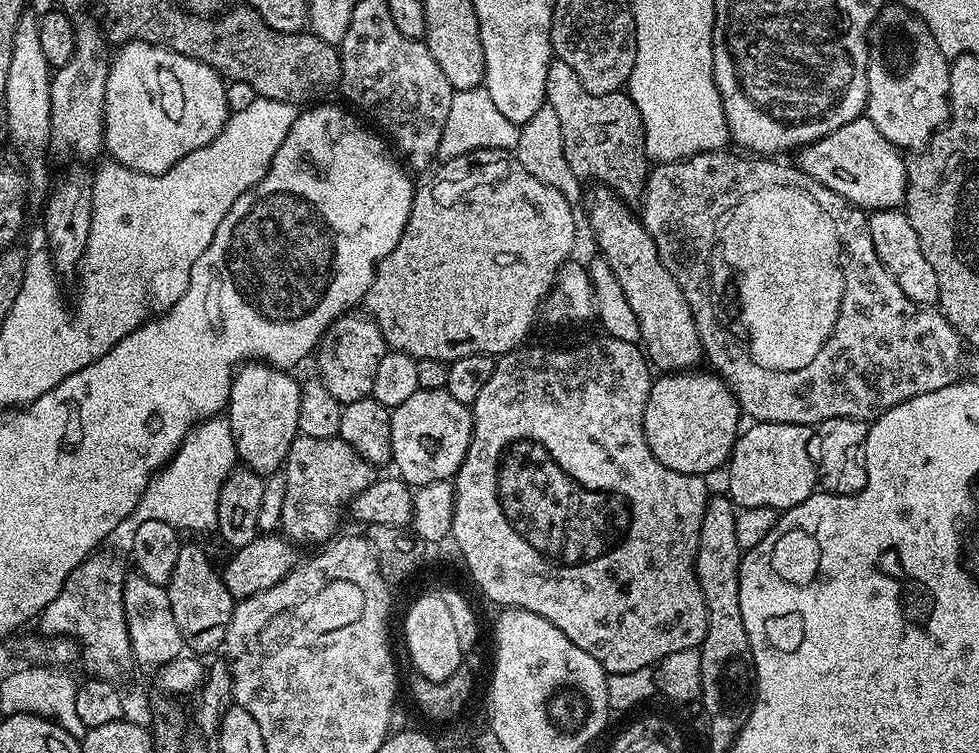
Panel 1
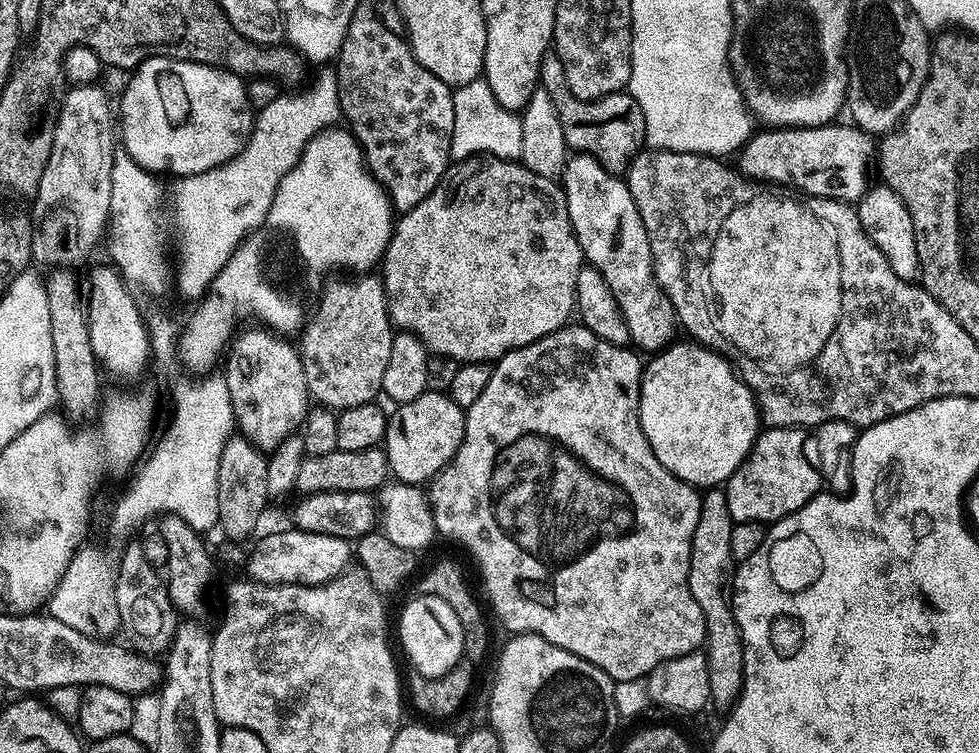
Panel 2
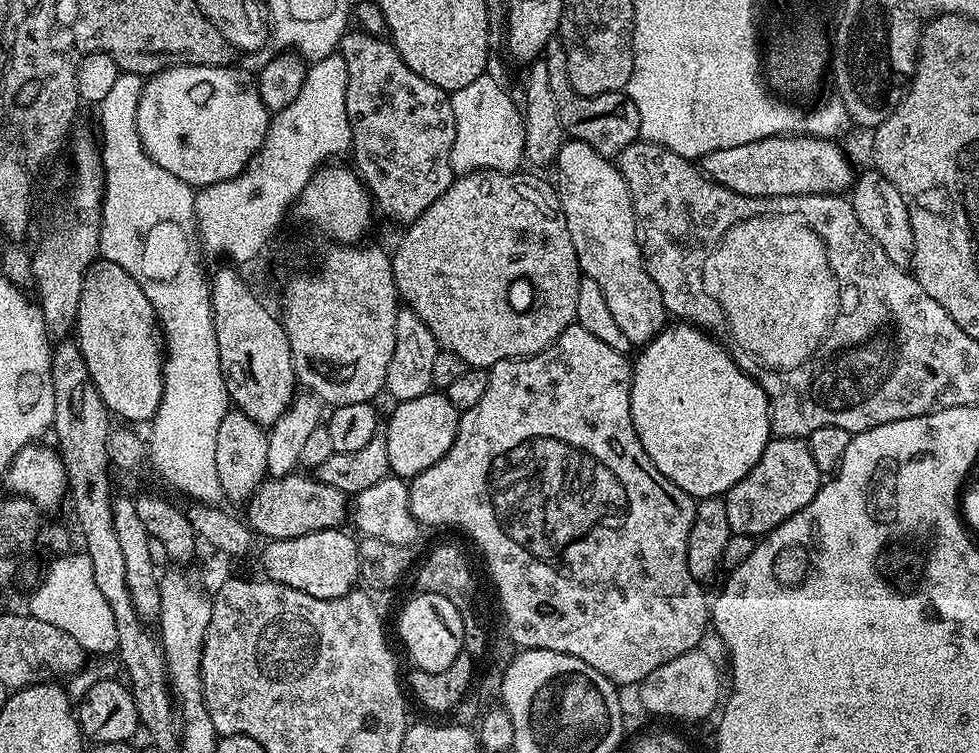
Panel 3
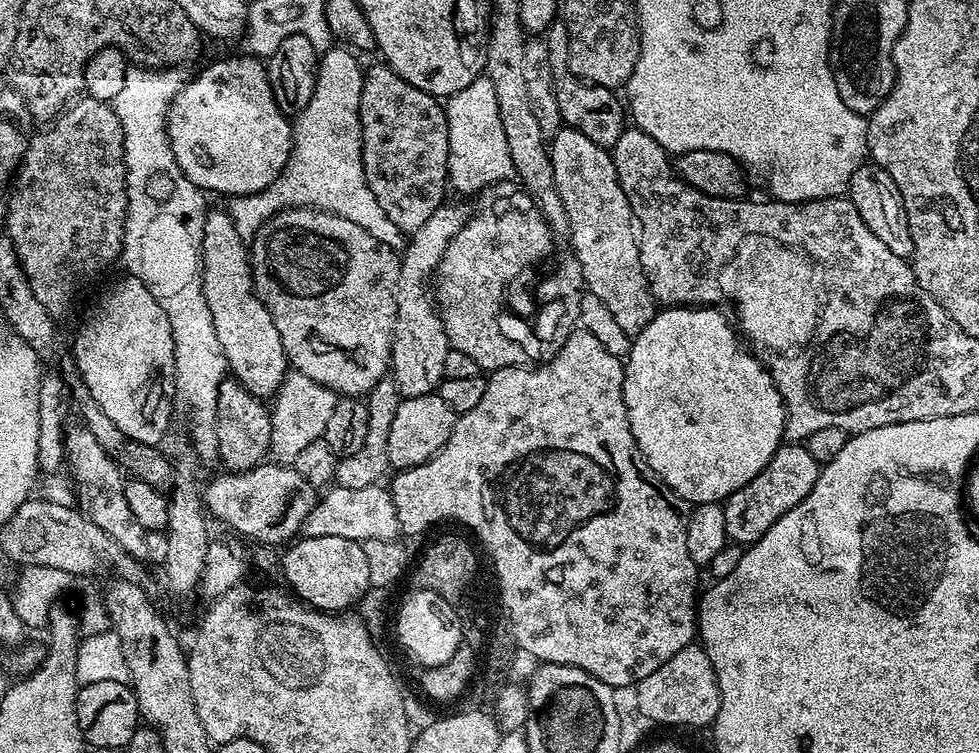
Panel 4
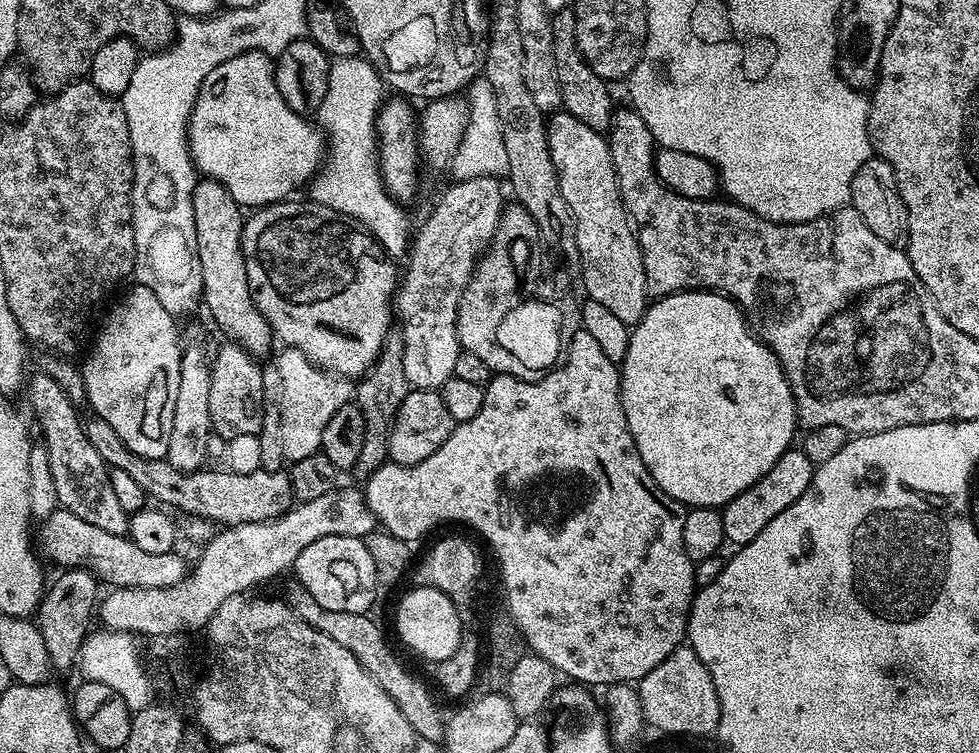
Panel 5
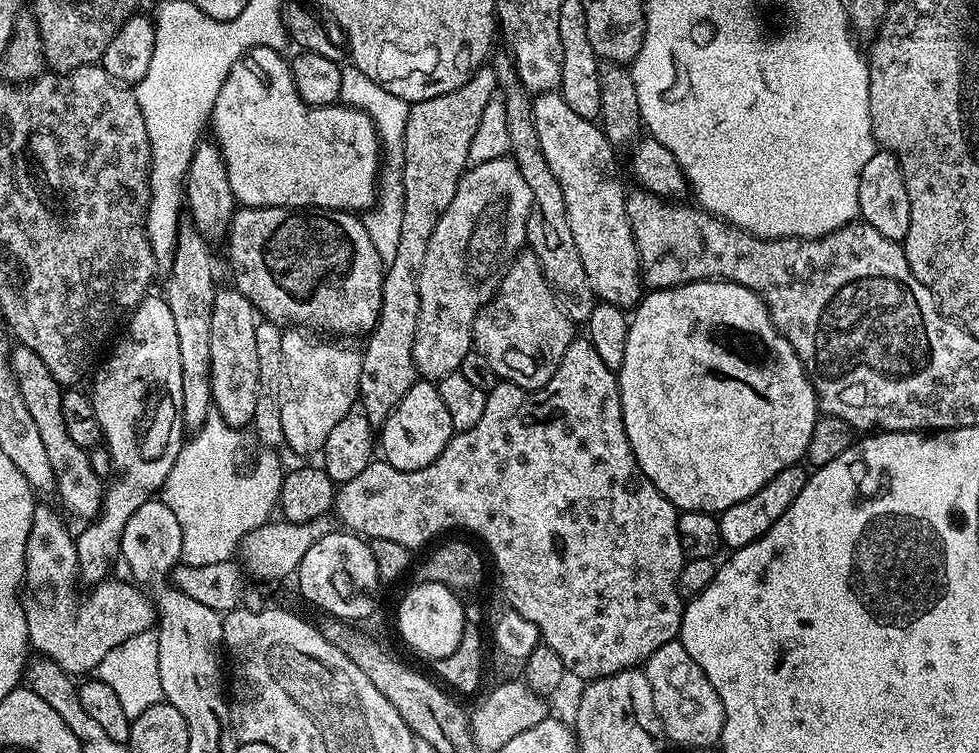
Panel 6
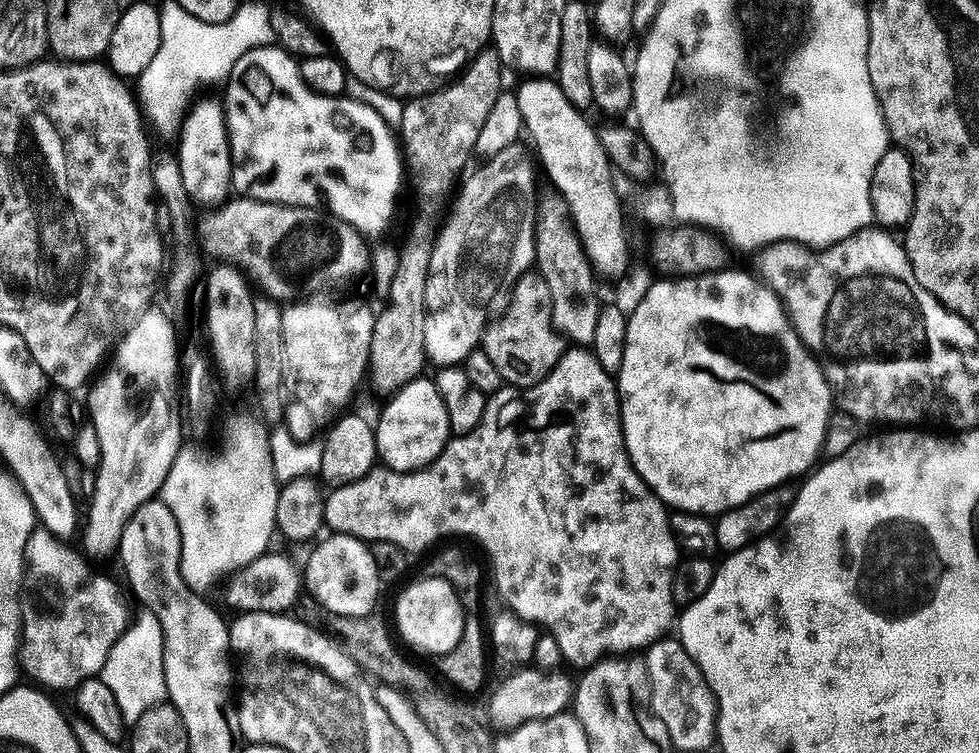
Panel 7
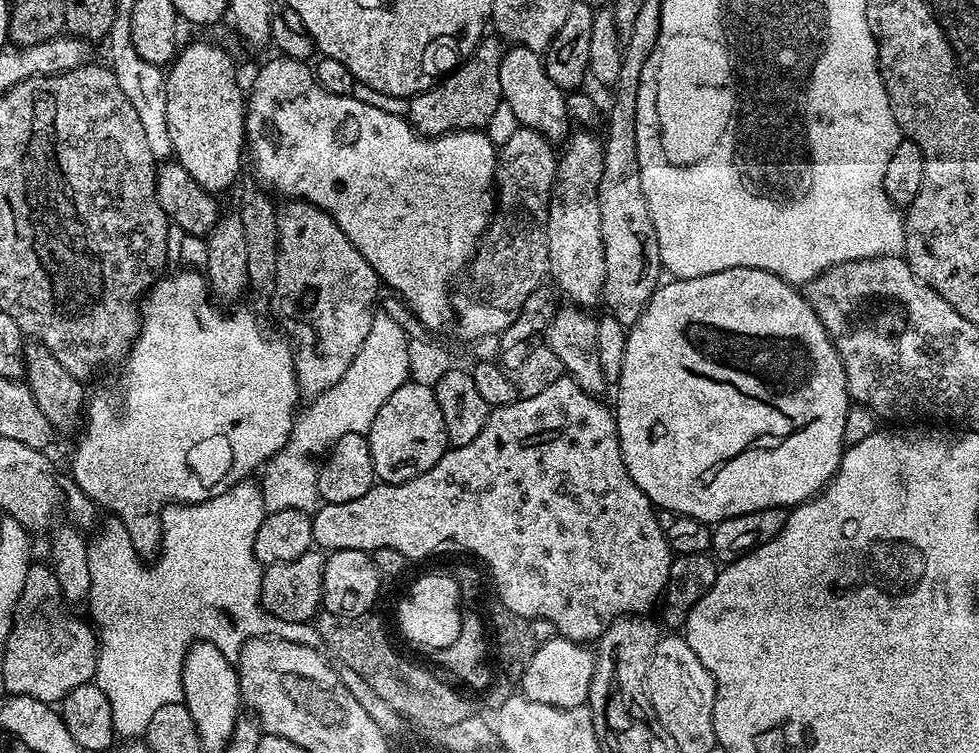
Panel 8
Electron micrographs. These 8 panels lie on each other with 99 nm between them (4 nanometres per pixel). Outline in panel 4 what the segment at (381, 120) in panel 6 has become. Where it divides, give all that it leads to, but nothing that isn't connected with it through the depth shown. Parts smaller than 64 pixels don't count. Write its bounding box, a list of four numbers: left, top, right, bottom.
[227,46,406,250]

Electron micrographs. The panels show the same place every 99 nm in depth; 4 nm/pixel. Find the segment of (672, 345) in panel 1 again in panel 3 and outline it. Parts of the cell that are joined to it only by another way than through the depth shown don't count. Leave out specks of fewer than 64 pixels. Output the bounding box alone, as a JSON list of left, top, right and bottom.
[554,139,670,346]

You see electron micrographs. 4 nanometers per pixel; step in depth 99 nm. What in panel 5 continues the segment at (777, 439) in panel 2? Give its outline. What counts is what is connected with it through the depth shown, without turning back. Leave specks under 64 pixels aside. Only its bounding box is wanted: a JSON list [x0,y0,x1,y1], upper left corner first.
[720,447,817,546]

